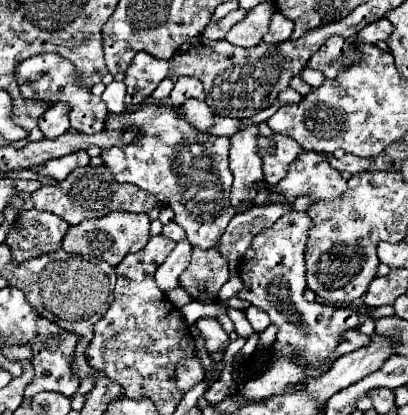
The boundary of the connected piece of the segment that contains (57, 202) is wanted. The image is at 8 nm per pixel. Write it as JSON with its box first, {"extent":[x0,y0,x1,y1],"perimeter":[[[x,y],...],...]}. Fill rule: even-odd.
{"extent":[30,165,162,225],"perimeter":[[[94,165],[78,167],[64,181],[56,183],[56,185],[42,185],[30,197],[32,197],[34,209],[56,213],[62,219],[66,219],[66,223],[70,223],[70,225],[78,225],[84,219],[104,217],[104,215],[114,213],[114,211],[144,213],[150,219],[158,219],[160,209],[162,209],[162,203],[154,195],[138,189],[136,185],[114,181],[114,177],[110,177],[110,171],[106,171],[104,165],[98,165],[98,167],[94,167]]]}

